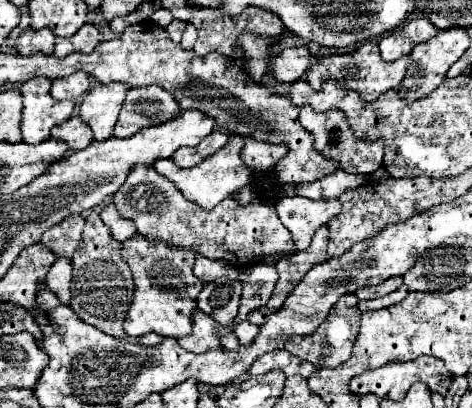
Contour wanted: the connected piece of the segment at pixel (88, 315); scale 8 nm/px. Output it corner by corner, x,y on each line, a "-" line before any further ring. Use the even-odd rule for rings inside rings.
91,212
85,230
83,230
83,242
75,250
75,256
71,260
73,264
73,280
71,280
71,308
73,312
87,324
99,328
101,332
133,342
143,346
155,346
159,344
159,334
147,334
141,338
131,338
123,332
123,320
129,302
133,300
133,276
127,266
127,262
121,256
121,244
111,236
109,228
103,224
97,212

